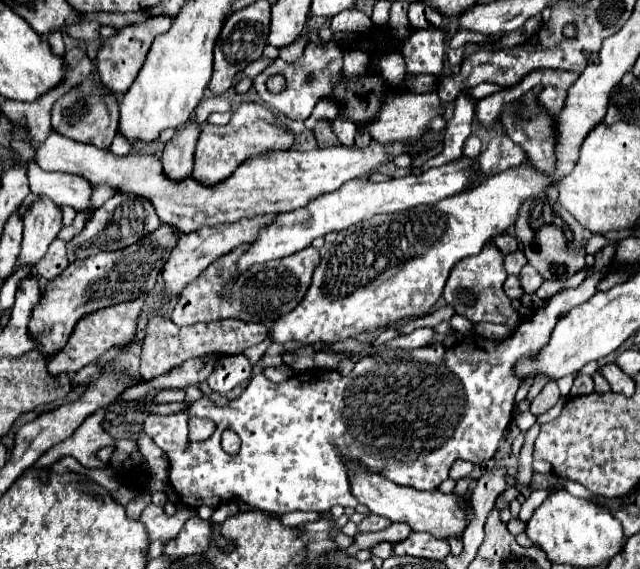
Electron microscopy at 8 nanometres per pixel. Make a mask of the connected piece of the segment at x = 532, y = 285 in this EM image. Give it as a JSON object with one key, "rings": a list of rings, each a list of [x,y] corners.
{"rings":[[[527,265],[527,267],[521,271],[519,279],[521,279],[521,285],[523,285],[523,291],[525,291],[525,293],[535,293],[535,291],[541,287],[541,283],[543,283],[543,277],[541,277],[531,265]]]}

